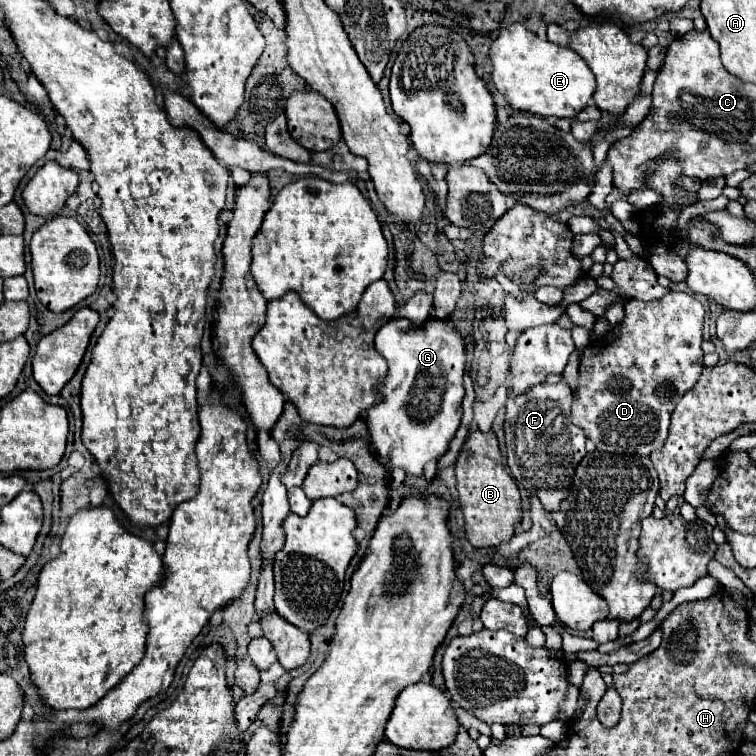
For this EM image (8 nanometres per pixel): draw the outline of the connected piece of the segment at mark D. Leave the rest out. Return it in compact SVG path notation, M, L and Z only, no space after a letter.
M668 292L664 298L652 302L628 300L624 322L616 324L614 330L610 328L600 340L584 348L580 358L578 394L572 402L572 422L586 432L600 452L648 456L652 450L662 448L676 404L682 400L684 392L696 384L704 368L704 352L700 348L702 324L704 308L686 292Z

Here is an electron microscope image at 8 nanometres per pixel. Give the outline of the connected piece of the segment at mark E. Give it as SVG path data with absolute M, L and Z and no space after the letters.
M518 22L502 28L490 46L490 58L494 64L492 80L514 110L526 110L546 118L576 118L596 92L596 78L590 66L572 48L540 40Z

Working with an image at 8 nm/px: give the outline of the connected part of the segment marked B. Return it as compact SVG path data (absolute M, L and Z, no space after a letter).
M472 428L462 452L456 462L456 490L458 490L458 502L464 512L466 520L466 536L474 548L496 548L502 542L508 542L516 534L516 526L522 522L522 502L520 502L520 492L518 486L514 484L512 476L506 472L502 464L502 454L498 448L498 440L494 432L480 432L478 428Z

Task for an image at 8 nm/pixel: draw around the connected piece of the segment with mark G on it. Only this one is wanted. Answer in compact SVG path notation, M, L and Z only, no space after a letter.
M428 318L422 328L414 328L408 320L388 320L374 344L390 370L382 384L382 402L368 412L372 446L388 470L402 468L406 474L420 476L430 460L438 460L448 450L460 426L466 342L448 320Z

